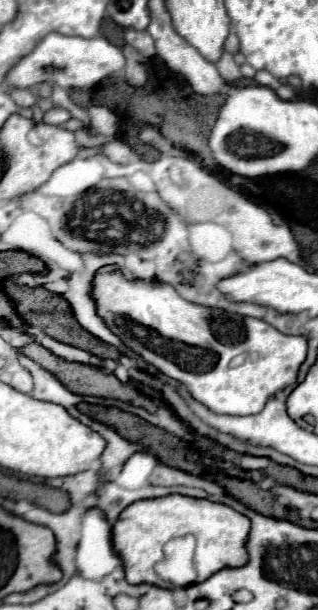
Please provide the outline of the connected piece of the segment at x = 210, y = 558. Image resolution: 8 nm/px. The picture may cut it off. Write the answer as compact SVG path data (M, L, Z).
M169 494L163 498L137 500L129 504L113 524L113 548L123 560L125 578L129 584L155 584L169 588L161 578L153 576L153 566L163 558L163 544L171 538L193 534L197 538L195 568L197 582L207 580L211 574L225 566L243 566L247 562L247 534L249 518L225 504L215 504L211 500L189 498L181 494Z

